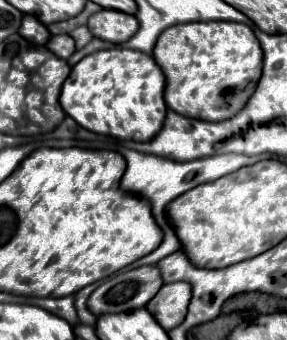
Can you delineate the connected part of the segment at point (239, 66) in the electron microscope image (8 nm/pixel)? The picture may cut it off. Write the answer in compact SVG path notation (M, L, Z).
M192 22L164 30L152 52L166 74L166 104L188 118L220 122L232 118L252 96L262 74L262 48L246 24Z

